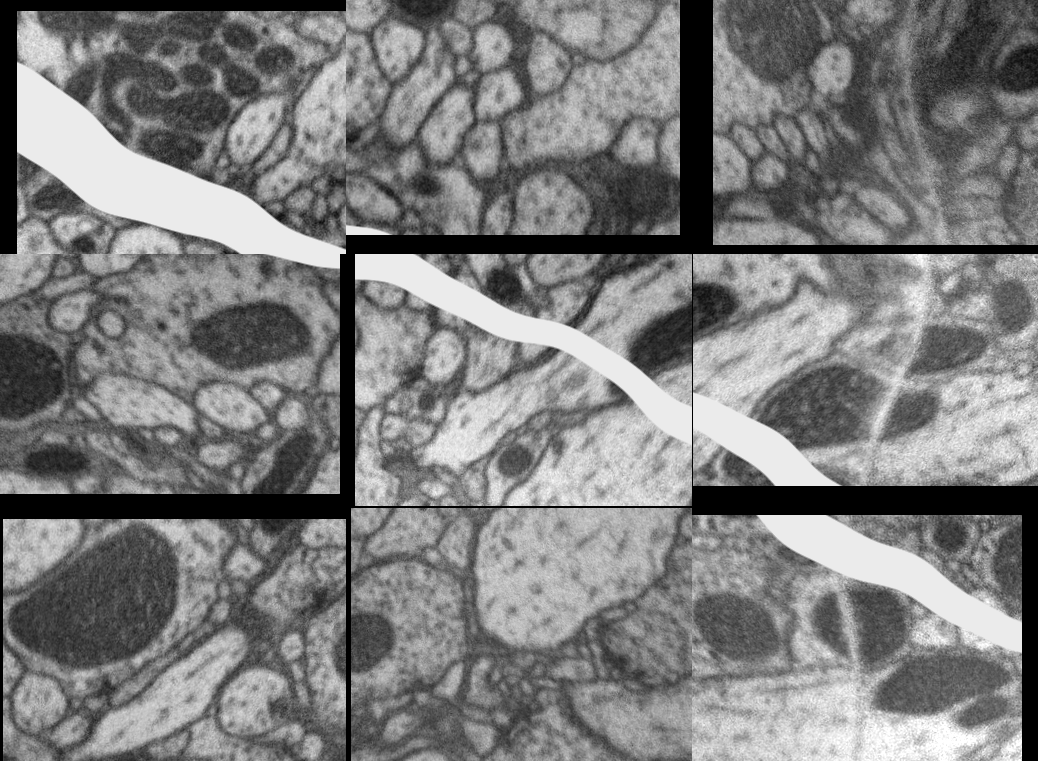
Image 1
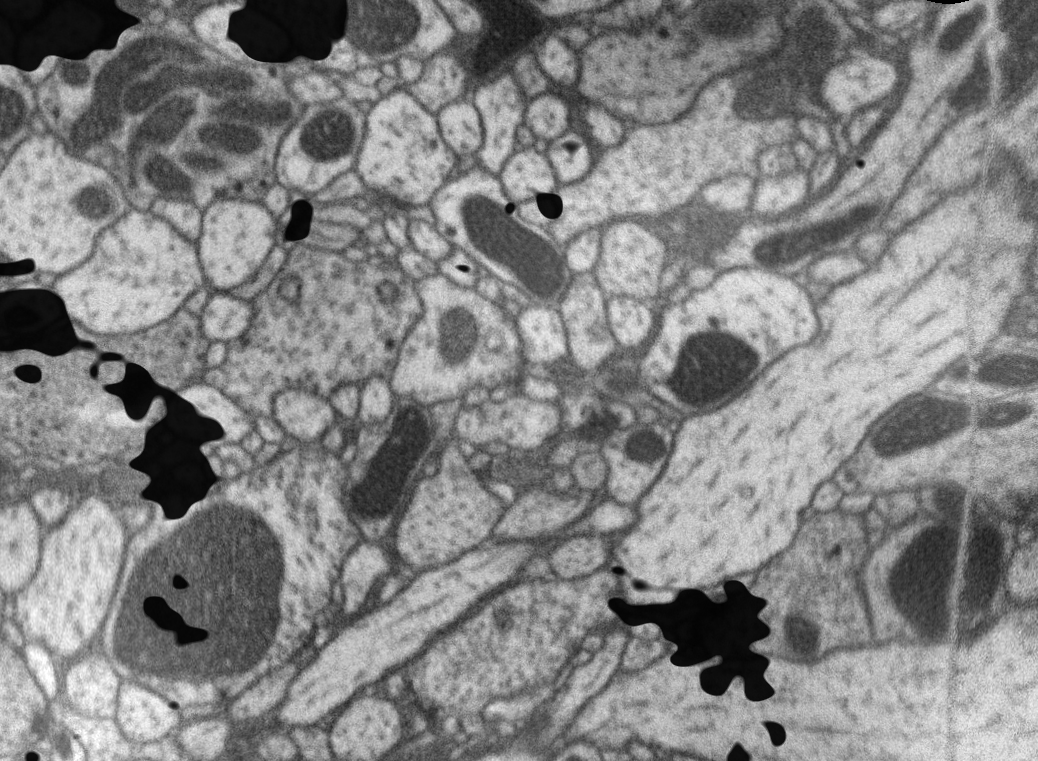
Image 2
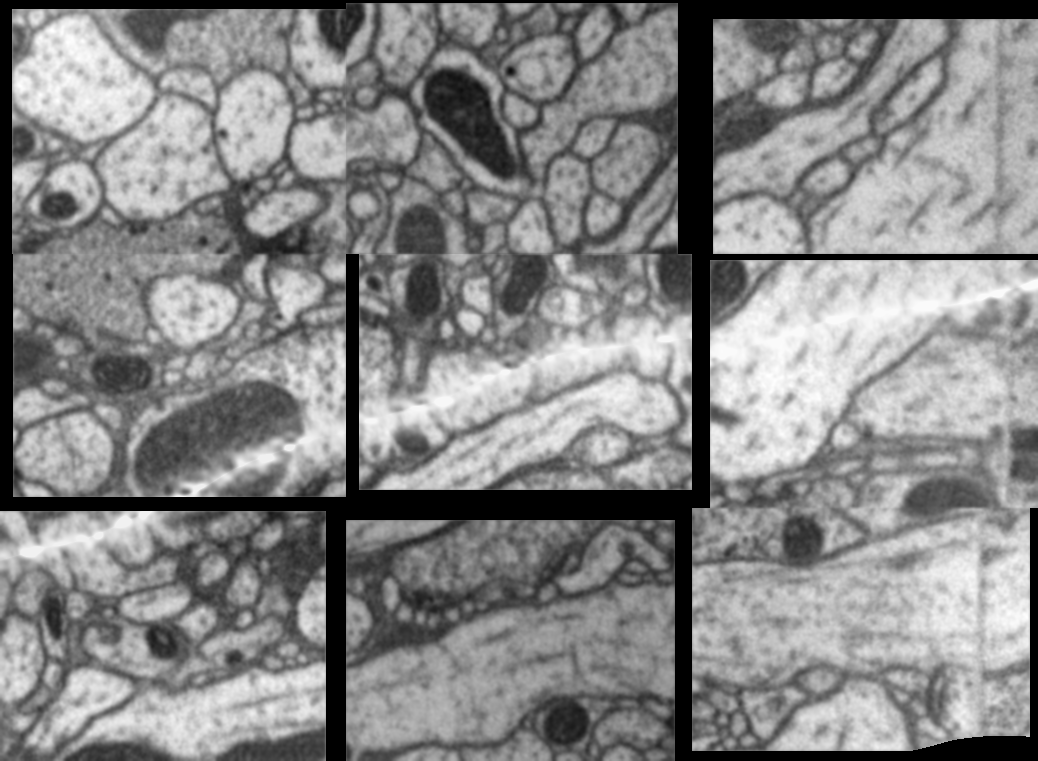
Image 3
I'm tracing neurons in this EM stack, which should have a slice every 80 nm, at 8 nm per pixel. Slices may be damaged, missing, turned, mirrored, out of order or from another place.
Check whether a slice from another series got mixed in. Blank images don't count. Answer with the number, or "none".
none

